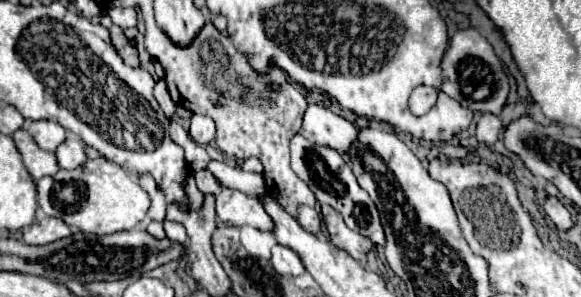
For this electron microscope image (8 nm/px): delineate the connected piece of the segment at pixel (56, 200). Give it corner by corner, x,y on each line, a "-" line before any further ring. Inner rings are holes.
104,157
88,160
86,167
78,167
72,171
60,169
56,175
42,177
38,183
38,203
42,211
50,217
64,219
70,227
76,227
82,233
94,233
94,235
108,235
116,231
128,231
134,229
144,217
150,207
148,193
130,179
124,169
118,163
112,163
-
68,183
82,183
82,193
76,193
74,203
66,203
60,199
60,191

